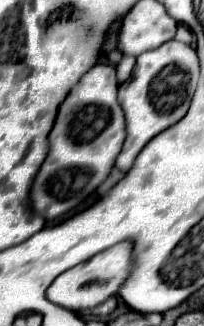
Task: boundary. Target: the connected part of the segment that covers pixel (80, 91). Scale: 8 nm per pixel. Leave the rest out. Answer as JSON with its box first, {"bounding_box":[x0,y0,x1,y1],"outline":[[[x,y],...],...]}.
{"bounding_box":[31,64,125,220],"outline":[[[99,64],[81,78],[57,114],[57,122],[49,134],[49,156],[31,188],[35,212],[47,220],[57,220],[85,202],[111,174],[125,136],[125,114],[117,102],[115,70],[113,66]]]}

